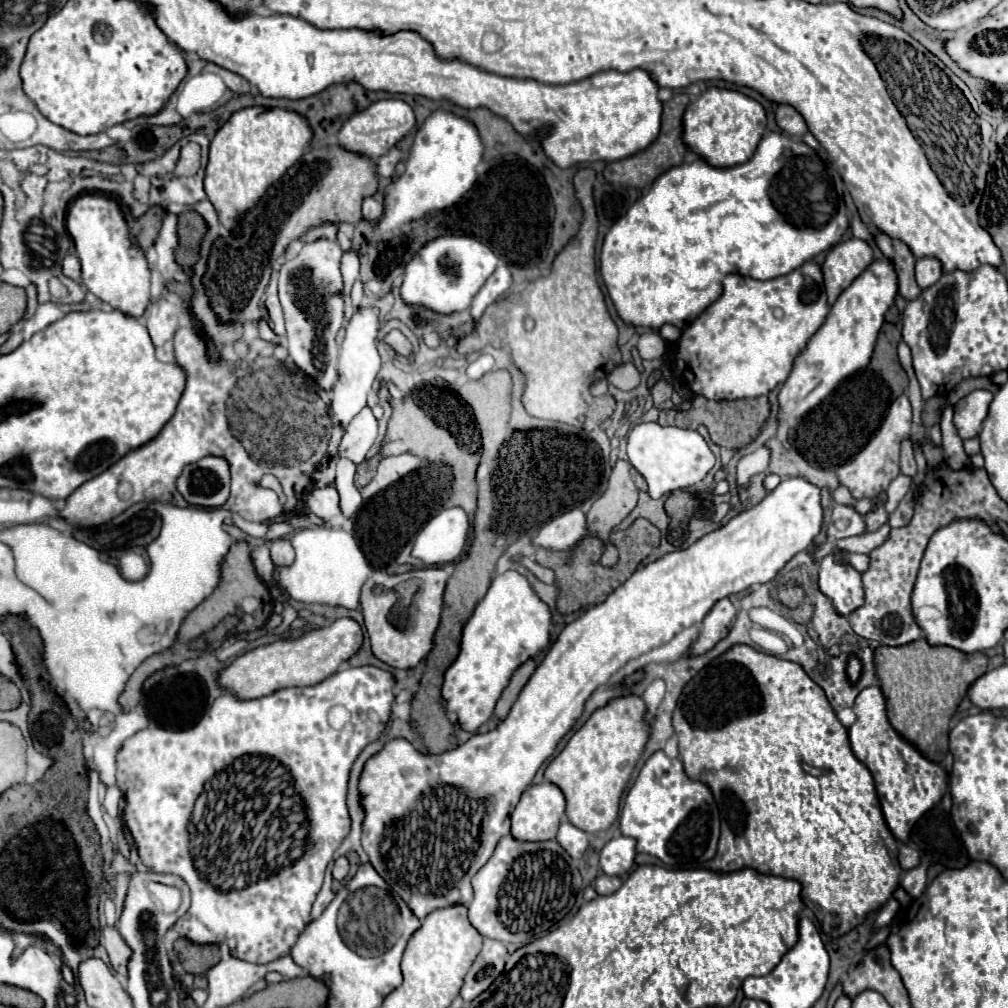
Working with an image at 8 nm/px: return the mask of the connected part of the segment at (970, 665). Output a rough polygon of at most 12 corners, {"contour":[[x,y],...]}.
{"contour":[[874,649],[892,727],[928,759],[986,673],[982,651]]}

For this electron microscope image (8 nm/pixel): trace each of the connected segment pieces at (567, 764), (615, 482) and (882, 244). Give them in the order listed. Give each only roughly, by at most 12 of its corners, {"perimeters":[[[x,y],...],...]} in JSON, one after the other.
{"perimeters":[[[634,693],[610,699],[544,777],[586,833],[614,823],[650,723]],[[628,461],[612,469],[608,489],[586,513],[588,535],[618,551],[610,533],[636,507],[644,477]],[[874,233],[874,243],[898,273],[900,293],[920,295],[914,279],[916,257],[902,241]]]}

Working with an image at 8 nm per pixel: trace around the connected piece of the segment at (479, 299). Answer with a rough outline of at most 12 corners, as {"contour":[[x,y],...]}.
{"contour":[[506,267],[488,277],[472,299],[470,315],[478,319],[486,307],[508,291],[512,277]]}

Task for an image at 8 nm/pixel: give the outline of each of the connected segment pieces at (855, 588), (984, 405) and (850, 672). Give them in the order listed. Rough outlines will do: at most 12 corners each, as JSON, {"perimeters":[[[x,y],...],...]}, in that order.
{"perimeters":[[[840,551],[820,563],[820,591],[838,613],[864,603],[860,573],[840,561]],[[976,389],[954,407],[962,439],[976,437],[992,393]],[[848,655],[846,677],[852,685],[860,681],[864,671],[856,655]]]}

